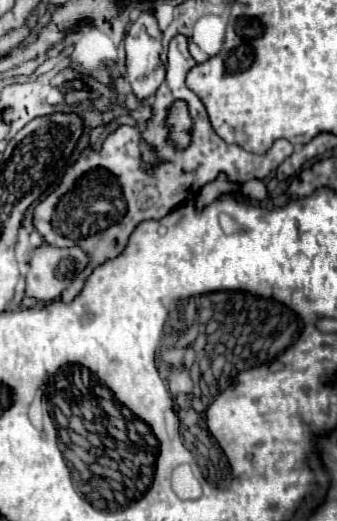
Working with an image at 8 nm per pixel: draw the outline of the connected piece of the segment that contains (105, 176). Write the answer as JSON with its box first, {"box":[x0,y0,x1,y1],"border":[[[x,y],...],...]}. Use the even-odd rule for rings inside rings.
{"box":[34,34,292,302],"border":[[[178,34],[172,38],[168,48],[168,70],[166,80],[160,86],[156,94],[154,104],[154,118],[150,120],[144,138],[156,146],[158,156],[162,156],[166,162],[160,166],[154,174],[146,174],[140,168],[140,132],[132,126],[120,126],[114,134],[110,134],[102,146],[100,152],[86,150],[80,154],[76,164],[72,166],[72,178],[66,192],[58,190],[58,196],[44,198],[34,208],[34,226],[42,234],[42,238],[52,246],[82,246],[90,254],[90,264],[86,270],[76,276],[72,286],[62,294],[64,302],[72,302],[92,270],[106,260],[116,258],[126,242],[128,236],[134,232],[134,228],[144,220],[160,220],[174,208],[186,204],[192,200],[200,188],[208,182],[214,182],[218,174],[226,174],[228,182],[248,182],[252,178],[264,180],[272,170],[276,170],[292,152],[292,144],[288,140],[276,140],[274,146],[258,156],[246,152],[242,146],[230,146],[226,144],[212,128],[204,102],[186,86],[186,74],[190,68],[196,66],[196,60],[188,52],[188,38]],[[182,100],[188,104],[188,112],[192,116],[192,128],[190,128],[190,144],[186,148],[176,148],[176,144],[170,140],[170,126],[168,126],[168,110],[170,106]],[[148,188],[156,190],[156,196],[146,196],[138,192],[146,192]]]}

